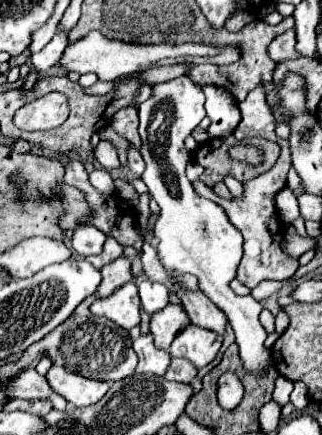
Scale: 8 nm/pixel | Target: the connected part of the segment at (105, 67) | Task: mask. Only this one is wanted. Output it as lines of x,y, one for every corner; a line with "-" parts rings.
92,30
88,32
84,38
72,42
66,46
62,58
60,58
60,66
66,72
78,72
78,74
86,74
86,72
94,72
100,80
118,80
122,76
134,74
134,72
144,72
148,68
156,68
156,66
172,66
172,64
216,64
216,66
224,66
224,64
232,64
240,60
240,48
238,46
210,46
210,44
130,44
130,42
122,42
122,40
110,40
106,38
100,30

